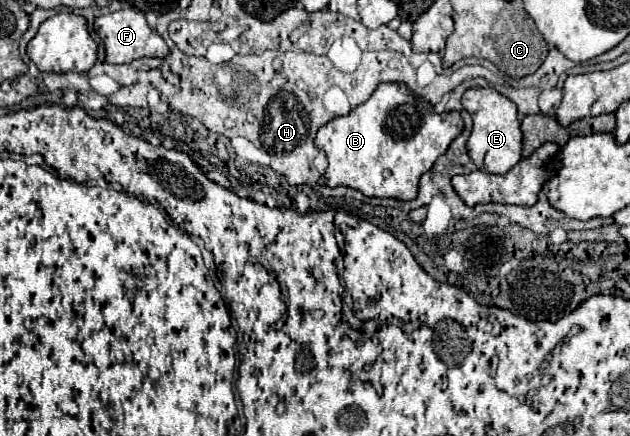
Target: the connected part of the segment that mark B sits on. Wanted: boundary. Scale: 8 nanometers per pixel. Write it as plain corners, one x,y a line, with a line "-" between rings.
379,84
373,96
353,108
347,116
337,116
319,128
315,136
315,146
327,154
329,166
319,178
318,184
335,188
349,186
365,196
377,198
397,198
397,200
415,200
417,184
421,174
433,168
435,160
447,152
447,146
463,132
463,118
459,112
437,114
429,102
407,90
403,84

